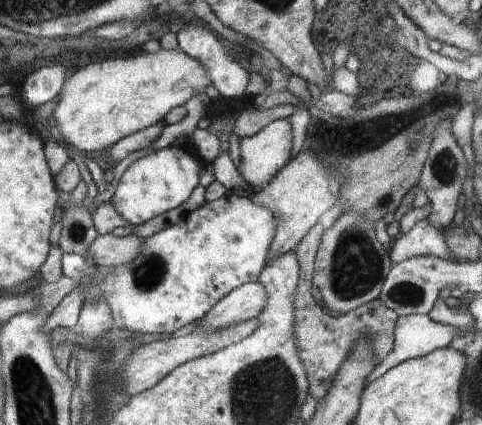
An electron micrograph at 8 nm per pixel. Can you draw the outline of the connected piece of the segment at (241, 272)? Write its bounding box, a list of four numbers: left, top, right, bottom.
[64,193,275,335]

